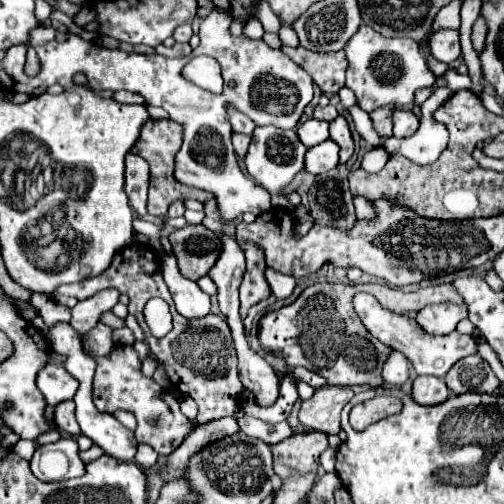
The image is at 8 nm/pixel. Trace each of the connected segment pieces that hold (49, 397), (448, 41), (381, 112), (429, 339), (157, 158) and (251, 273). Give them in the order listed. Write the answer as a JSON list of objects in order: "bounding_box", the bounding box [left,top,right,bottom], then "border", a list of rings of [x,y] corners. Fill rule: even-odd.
[{"bounding_box":[37,362,79,406],"border":[[[49,362],[37,374],[37,386],[43,392],[47,404],[57,406],[59,402],[73,400],[75,392],[79,390],[79,380],[73,378],[61,364]]]},{"bounding_box":[431,28,461,64],"border":[[[441,28],[431,36],[431,54],[445,64],[455,62],[461,58],[461,44],[459,44],[459,30]]]},{"bounding_box":[371,104,395,136],"border":[[[387,104],[387,106],[379,106],[377,110],[371,112],[371,120],[373,120],[373,124],[375,124],[375,128],[377,128],[377,132],[381,136],[391,136],[391,128],[393,128],[391,116],[393,116],[393,110],[395,110],[395,106]]]},{"bounding_box":[353,294,477,378],"border":[[[357,294],[353,298],[353,306],[355,306],[355,312],[359,314],[363,326],[383,344],[391,346],[393,350],[403,352],[407,356],[407,360],[413,364],[417,374],[429,374],[429,376],[443,378],[457,360],[477,354],[477,340],[473,336],[465,336],[459,332],[451,332],[447,336],[431,336],[431,334],[423,332],[423,328],[417,324],[415,318],[411,318],[407,314],[395,314],[395,312],[383,308],[371,294]]]},{"bounding_box":[135,126,211,216],"border":[[[143,126],[139,142],[135,142],[135,154],[143,156],[149,162],[149,166],[151,166],[147,212],[153,214],[153,216],[165,216],[169,206],[171,206],[171,202],[175,202],[175,200],[187,200],[187,198],[195,198],[199,202],[211,200],[211,196],[207,192],[191,188],[191,186],[183,186],[181,182],[175,180],[173,166],[175,166],[175,154],[181,148],[181,140],[183,140],[181,126]]]},{"bounding_box":[239,244,271,318],"border":[[[251,244],[251,250],[245,252],[247,258],[247,270],[239,288],[241,294],[241,314],[243,318],[247,316],[247,310],[257,304],[259,300],[265,300],[271,294],[271,288],[265,280],[265,260],[263,260],[263,250],[255,244]]]}]

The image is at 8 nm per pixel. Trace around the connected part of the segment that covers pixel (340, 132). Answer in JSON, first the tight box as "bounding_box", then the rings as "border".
{"bounding_box":[329,116,355,164],"border":[[[337,116],[337,120],[333,120],[329,124],[329,132],[331,132],[331,140],[341,148],[339,150],[339,164],[345,164],[353,156],[353,148],[355,148],[347,120],[343,116]]]}

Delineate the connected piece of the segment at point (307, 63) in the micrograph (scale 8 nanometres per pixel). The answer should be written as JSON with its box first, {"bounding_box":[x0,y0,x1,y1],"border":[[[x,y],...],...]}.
{"bounding_box":[283,46,347,92],"border":[[[283,46],[283,52],[291,56],[305,72],[313,78],[313,82],[323,90],[323,92],[337,92],[345,84],[345,70],[347,70],[347,58],[345,52],[313,52],[305,50],[303,46],[299,48],[289,48]]]}

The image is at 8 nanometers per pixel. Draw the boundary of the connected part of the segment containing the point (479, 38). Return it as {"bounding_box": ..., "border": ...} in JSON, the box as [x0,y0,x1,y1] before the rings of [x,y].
{"bounding_box":[471,16,487,52],"border":[[[479,16],[477,22],[473,24],[473,32],[471,32],[471,42],[476,52],[483,50],[485,36],[487,36],[487,22],[485,22],[483,16]]]}

